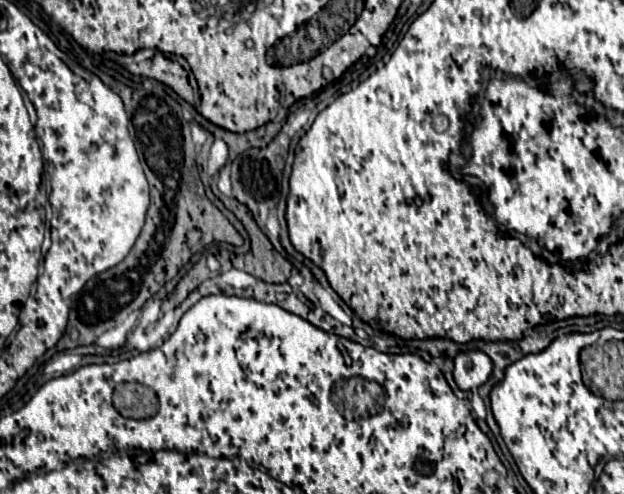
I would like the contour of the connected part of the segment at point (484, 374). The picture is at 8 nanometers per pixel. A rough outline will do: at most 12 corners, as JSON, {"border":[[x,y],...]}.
{"border":[[460,352],[454,380],[476,390],[490,378],[492,360],[484,352]]}

